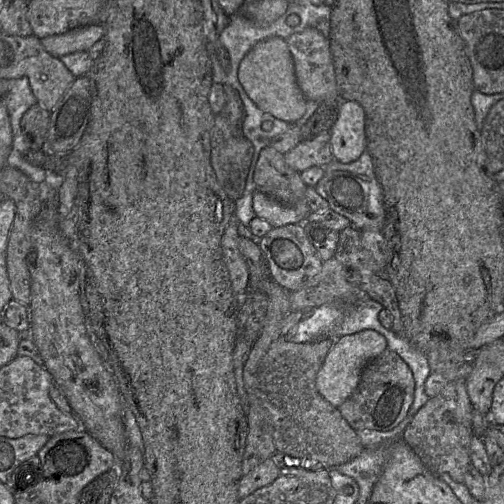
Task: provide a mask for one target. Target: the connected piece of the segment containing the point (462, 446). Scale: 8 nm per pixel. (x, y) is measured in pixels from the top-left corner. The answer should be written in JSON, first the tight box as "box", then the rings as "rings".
{"box":[403,379,472,483],"rings":[[[466,379],[449,382],[417,412],[403,433],[403,440],[431,472],[438,476],[448,474],[454,481],[464,483],[471,463],[472,410]]]}

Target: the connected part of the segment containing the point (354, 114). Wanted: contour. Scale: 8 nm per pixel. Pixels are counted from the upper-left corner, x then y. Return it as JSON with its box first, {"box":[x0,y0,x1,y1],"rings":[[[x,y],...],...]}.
{"box":[329,100,366,164],"rings":[[[352,100],[339,101],[337,118],[329,130],[334,160],[348,164],[366,150],[365,114]]]}

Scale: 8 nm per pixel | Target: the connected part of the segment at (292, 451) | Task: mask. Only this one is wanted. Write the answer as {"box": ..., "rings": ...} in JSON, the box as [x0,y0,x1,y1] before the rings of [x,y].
{"box":[238,236,366,468],"rings":[[[240,236],[238,249],[249,269],[249,289],[260,289],[269,299],[260,334],[243,365],[243,381],[248,402],[263,412],[277,452],[301,460],[311,459],[330,468],[349,462],[366,447],[343,418],[339,408],[325,400],[316,388],[317,374],[334,341],[323,338],[295,343],[284,339],[281,329],[284,319],[291,312],[290,292],[275,283],[267,274],[258,240]]]}

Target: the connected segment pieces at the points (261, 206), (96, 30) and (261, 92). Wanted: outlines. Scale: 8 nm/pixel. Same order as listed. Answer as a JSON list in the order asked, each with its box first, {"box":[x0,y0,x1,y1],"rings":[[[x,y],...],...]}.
[{"box":[252,190,312,228],"rings":[[[259,190],[254,191],[252,202],[255,215],[269,223],[272,228],[301,224],[312,212],[306,201],[299,202],[294,207],[285,206]]]},{"box":[41,24,105,58],"rings":[[[91,24],[41,39],[43,48],[52,56],[60,58],[79,51],[88,51],[105,35],[102,24]]]},{"box":[238,36,308,123],"rings":[[[273,36],[258,42],[241,61],[238,77],[249,98],[262,111],[277,119],[296,123],[307,109],[308,100],[298,86],[286,39]]]}]

